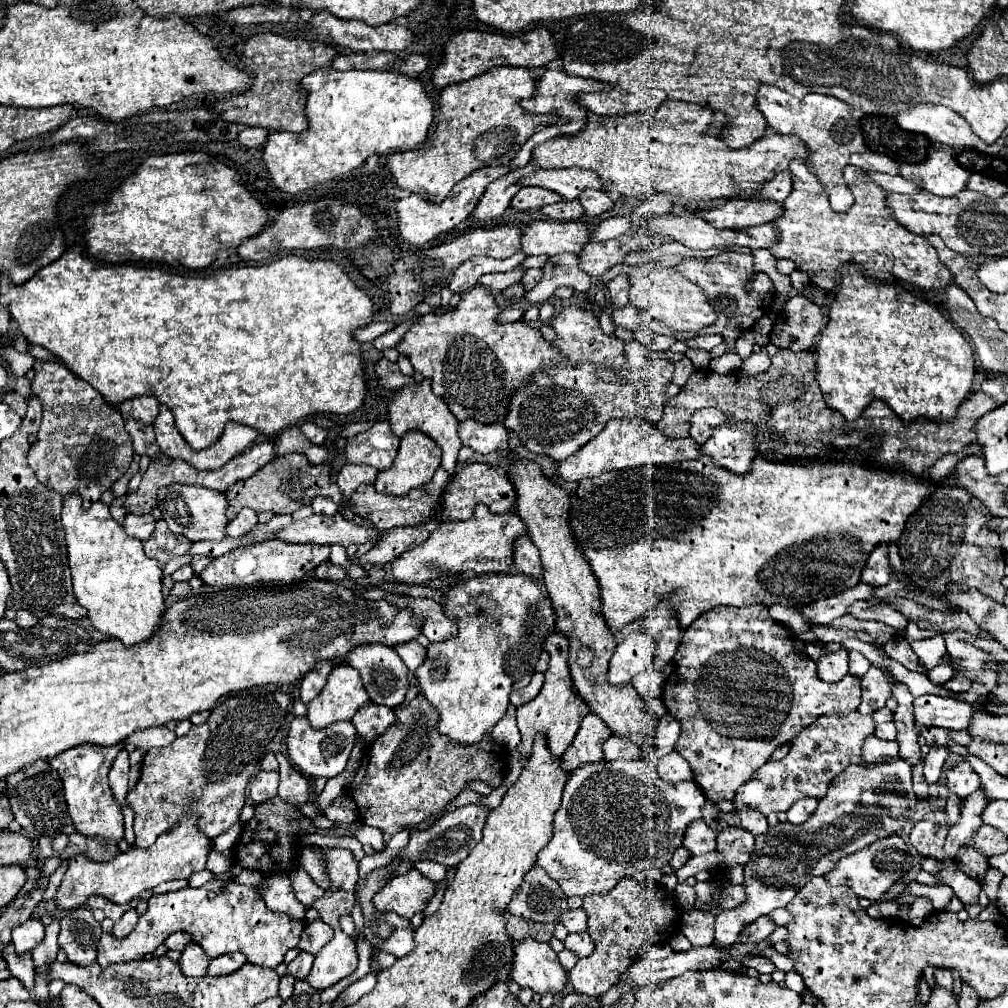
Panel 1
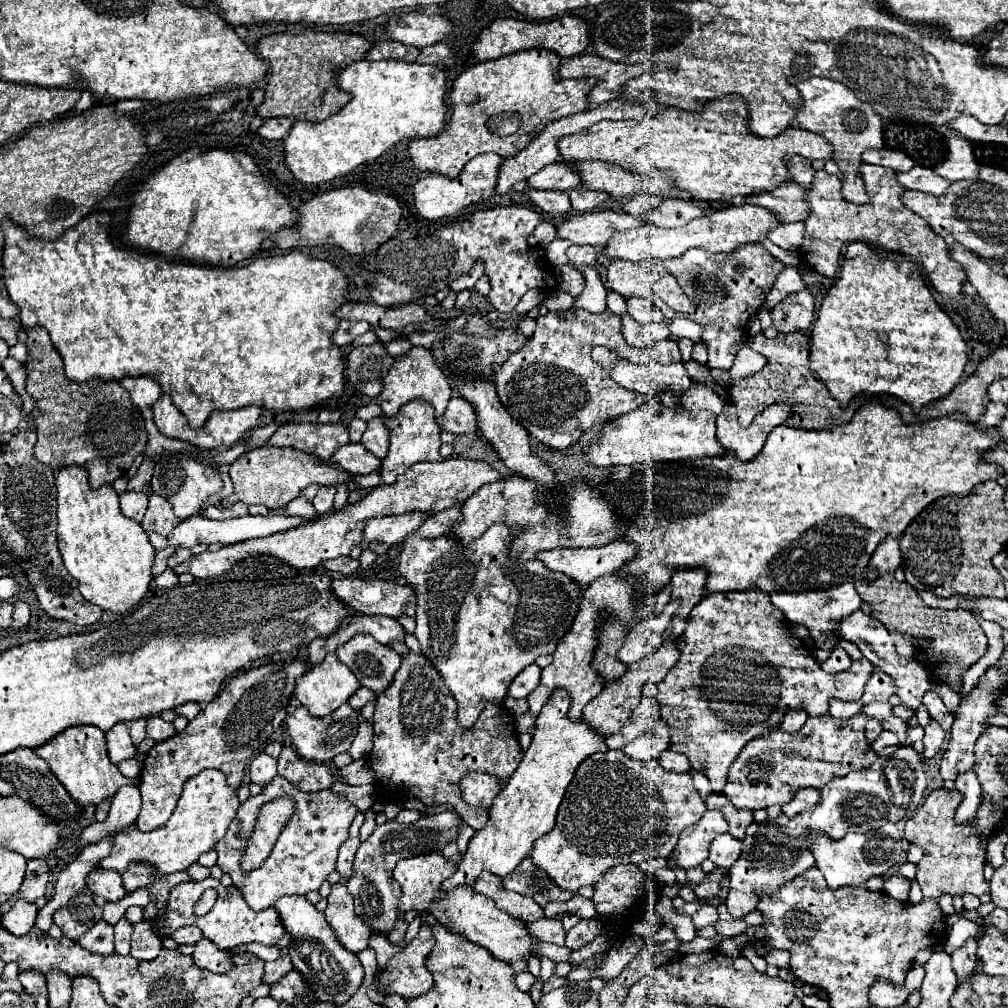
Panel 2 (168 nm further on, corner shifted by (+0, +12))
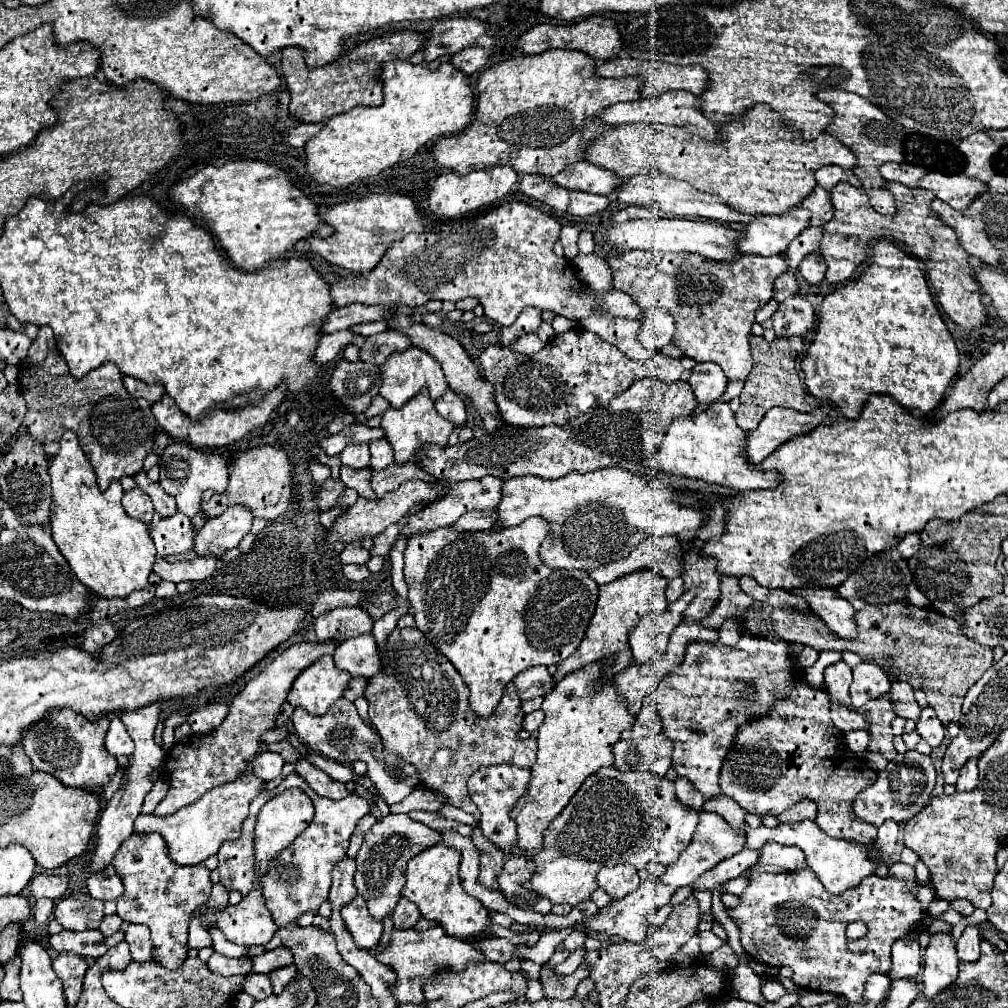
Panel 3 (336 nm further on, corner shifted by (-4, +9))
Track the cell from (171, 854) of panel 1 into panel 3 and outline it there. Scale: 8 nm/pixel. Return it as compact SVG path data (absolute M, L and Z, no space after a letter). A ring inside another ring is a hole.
M243 774L233 782L221 784L211 788L207 794L203 794L197 802L177 810L173 816L157 818L153 814L149 816L139 816L135 820L135 834L145 834L145 832L157 832L165 840L167 846L167 856L179 864L179 866L193 866L205 862L209 856L217 854L219 846L225 840L239 838L241 834L241 822L245 814L249 812L251 800L261 792L263 782L253 776L253 774Z

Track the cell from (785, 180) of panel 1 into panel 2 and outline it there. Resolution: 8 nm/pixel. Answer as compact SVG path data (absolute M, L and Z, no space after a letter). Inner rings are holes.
M797 155L797 157L793 157L793 159L789 161L789 171L791 171L791 175L793 175L793 181L799 183L799 185L805 187L805 189L807 189L809 185L813 185L813 175L815 175L819 169L823 169L823 171L827 171L827 173L833 173L833 175L841 175L837 163L831 161L831 159L827 159L827 161L811 161L811 159L803 159L803 157Z

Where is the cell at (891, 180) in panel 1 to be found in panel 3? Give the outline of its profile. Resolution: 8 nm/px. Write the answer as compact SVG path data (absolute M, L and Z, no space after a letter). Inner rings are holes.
M927 172L921 182L919 182L919 188L925 188L925 190L931 190L939 200L947 202L951 208L965 208L969 206L969 202L989 190L981 180L977 178L967 178L965 174L953 174L953 176L947 176L947 174L941 174L941 172Z

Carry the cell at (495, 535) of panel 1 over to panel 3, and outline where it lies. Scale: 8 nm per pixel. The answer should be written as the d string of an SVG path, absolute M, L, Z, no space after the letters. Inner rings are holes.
M611 466L611 468L593 470L585 474L567 474L559 480L545 480L539 476L509 478L503 482L501 502L497 504L495 512L497 512L497 526L501 528L517 526L531 516L545 518L551 524L551 530L539 548L541 562L545 562L545 566L551 566L551 568L589 570L605 562L625 558L629 550L633 550L637 544L641 544L649 536L671 536L671 534L681 534L683 530L697 530L703 524L707 514L697 508L679 506L675 502L675 494L677 494L677 488L671 484L665 484L663 480L647 482L645 478L639 478L637 474Z

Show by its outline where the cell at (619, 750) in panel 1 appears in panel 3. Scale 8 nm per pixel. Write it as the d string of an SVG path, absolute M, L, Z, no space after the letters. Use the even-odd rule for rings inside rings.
M643 704L639 716L635 718L635 724L629 730L625 730L621 734L621 738L623 740L629 740L629 738L645 738L645 736L653 736L657 732L661 732L659 712L651 704Z

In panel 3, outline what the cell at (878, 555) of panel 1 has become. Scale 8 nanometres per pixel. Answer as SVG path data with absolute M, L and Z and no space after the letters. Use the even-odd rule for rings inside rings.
M907 534L899 544L897 544L897 550L901 552L901 556L905 556L905 558L909 558L909 556L913 556L915 552L917 552L917 548L919 548L919 534Z

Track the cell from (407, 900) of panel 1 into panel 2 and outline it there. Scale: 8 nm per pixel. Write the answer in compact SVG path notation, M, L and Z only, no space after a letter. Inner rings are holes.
M427 853L427 855L415 855L409 859L401 859L393 871L395 881L401 885L401 899L399 899L399 911L419 911L419 913L431 913L443 927L447 927L453 933L463 935L465 939L485 947L501 961L515 961L515 959L529 959L533 957L533 945L537 939L533 939L525 923L521 919L511 917L509 913L501 911L491 899L485 899L483 895L477 895L473 887L457 887L449 893L441 891L441 883L457 871L457 863L443 853Z

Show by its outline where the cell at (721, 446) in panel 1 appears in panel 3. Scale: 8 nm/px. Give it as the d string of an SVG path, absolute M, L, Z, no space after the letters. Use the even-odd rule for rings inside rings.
M831 406L817 408L813 412L797 412L793 408L771 408L755 430L745 438L745 456L749 462L759 464L775 448L789 438L811 432L815 426L825 422Z

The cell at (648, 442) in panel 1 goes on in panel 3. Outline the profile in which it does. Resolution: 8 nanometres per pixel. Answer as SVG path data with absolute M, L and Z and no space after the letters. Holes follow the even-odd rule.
M715 402L701 414L689 414L687 418L675 418L665 436L661 448L643 460L647 468L661 470L669 476L685 476L693 480L703 480L707 484L721 484L733 490L757 490L777 486L777 472L759 472L753 470L745 458L743 432L735 420L727 402Z

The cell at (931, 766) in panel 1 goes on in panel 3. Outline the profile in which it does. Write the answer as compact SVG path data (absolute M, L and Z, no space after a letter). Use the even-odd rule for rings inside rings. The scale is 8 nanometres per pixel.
M923 708L921 718L917 720L917 728L915 728L921 738L935 750L941 746L943 738L945 738L945 726L941 724L941 720L935 716L933 708Z

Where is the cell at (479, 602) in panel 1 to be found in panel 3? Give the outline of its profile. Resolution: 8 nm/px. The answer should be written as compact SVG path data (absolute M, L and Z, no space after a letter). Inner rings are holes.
M535 516L535 518L527 518L525 522L521 522L519 526L513 526L513 528L499 528L499 530L489 530L489 532L463 532L463 534L453 534L453 530L441 528L441 530L433 530L433 534L423 534L423 536L407 540L405 570L403 572L405 572L405 582L409 586L409 604L411 604L411 610L413 610L415 624L425 634L425 638L429 642L433 642L433 646L457 668L457 672L461 674L461 678L469 686L471 710L479 718L489 718L495 712L495 708L497 708L497 704L503 696L503 688L525 668L531 668L531 666L537 666L537 664L551 666L551 664L559 664L561 660L569 658L577 650L577 646L581 642L581 636L585 634L587 624L593 616L599 588L589 578L589 574L583 572L583 570L553 570L539 560L539 546L545 540L547 532L549 532L549 522Z

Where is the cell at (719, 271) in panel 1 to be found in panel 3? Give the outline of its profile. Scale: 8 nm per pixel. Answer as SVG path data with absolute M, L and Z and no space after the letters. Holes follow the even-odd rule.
M629 250L617 258L615 256L607 258L613 270L613 286L635 298L641 308L667 308L673 314L677 326L673 342L681 348L683 356L691 356L697 362L705 360L717 362L729 380L745 380L753 364L749 338L751 326L755 322L755 312L773 298L773 282L783 272L787 272L785 260L777 254L777 256L749 256L749 258L741 256L739 260L733 262L719 262L719 260L701 260L701 256L697 254L673 254L673 252L641 260L635 258L633 252L637 254L637 250Z

